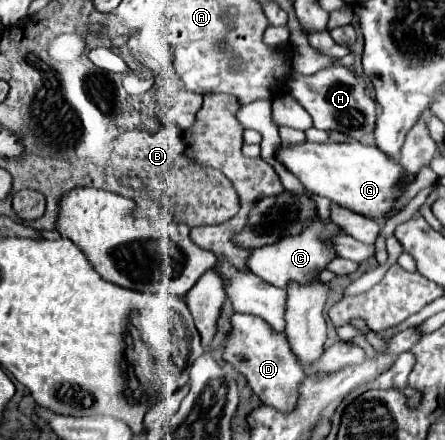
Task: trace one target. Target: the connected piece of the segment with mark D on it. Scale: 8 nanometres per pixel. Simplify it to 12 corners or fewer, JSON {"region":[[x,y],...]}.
{"region":[[230,316],[222,360],[264,404],[294,408],[306,378],[284,332]]}

